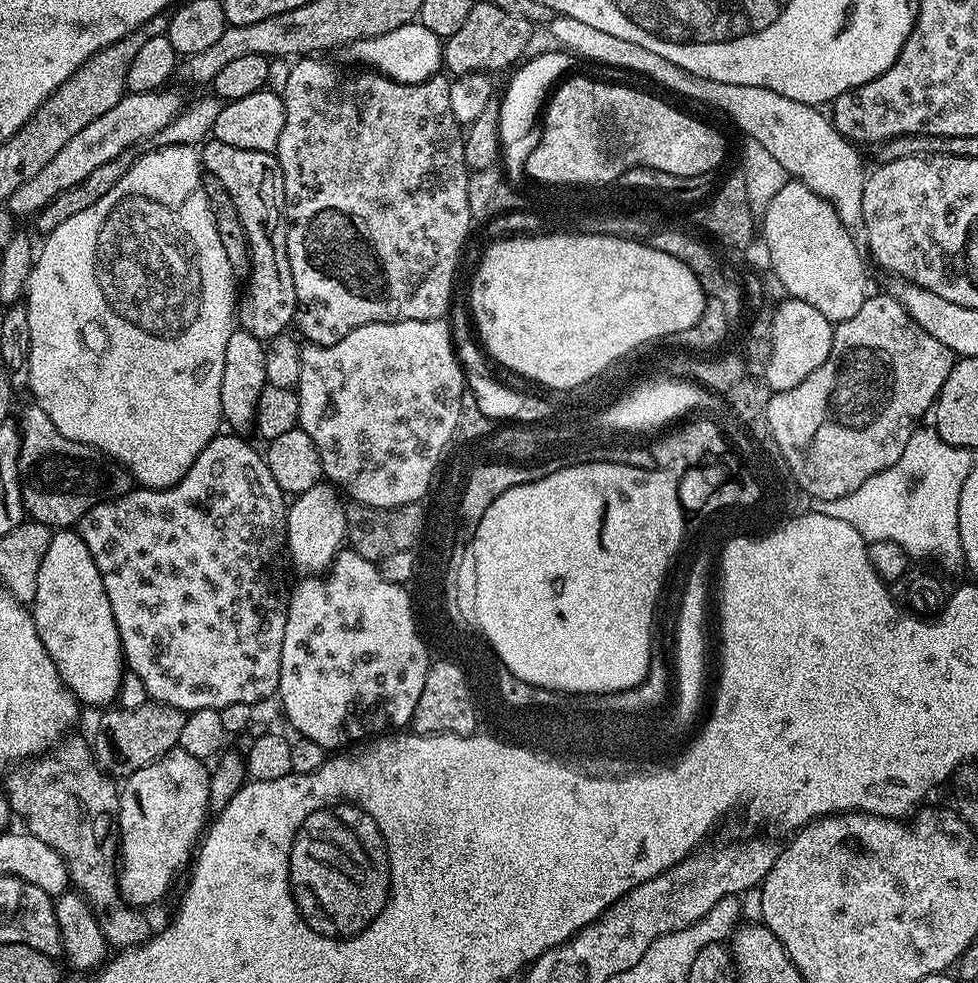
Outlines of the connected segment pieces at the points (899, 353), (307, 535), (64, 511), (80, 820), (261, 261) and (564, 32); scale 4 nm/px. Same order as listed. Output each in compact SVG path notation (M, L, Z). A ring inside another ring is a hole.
M891 294L869 295L865 298L862 302L862 310L858 310L858 314L854 314L854 318L841 320L835 325L832 334L832 349L826 362L822 362L822 366L818 366L818 370L810 373L796 391L776 397L769 408L769 420L772 422L772 427L776 428L776 438L780 444L784 444L784 452L788 452L788 460L792 460L792 468L796 468L796 476L800 476L800 480L804 480L803 492L807 488L812 488L811 499L813 501L842 498L843 495L848 495L851 491L858 489L858 486L861 486L872 475L876 475L898 462L906 444L916 433L918 422L920 422L916 419L922 419L924 411L927 408L929 411L935 405L936 398L950 374L953 363L954 353L946 346L942 346L942 342L938 342L938 338L930 338L930 334L926 334L926 330L922 330L922 326L918 326L918 322L914 322L914 318L910 318L910 314L906 314L904 307Z
M321 482L310 486L301 496L291 501L288 510L287 555L304 570L322 570L331 565L346 540L345 501L331 483Z
M29 406L24 417L18 420L20 430L20 500L24 511L35 523L47 524L53 530L68 530L79 525L81 518L95 504L103 500L114 500L117 496L125 496L133 491L134 481L128 471L111 460L109 456L91 448L89 444L74 442L66 438L66 434L58 434L58 426L50 422L50 418L41 408Z
M68 740L57 743L51 750L26 762L26 770L11 769L14 778L5 775L2 780L3 791L8 797L8 806L24 819L23 827L34 838L46 842L68 864L68 878L75 891L87 900L96 915L98 926L105 941L116 950L135 948L149 939L148 920L139 907L133 907L122 898L118 879L118 849L120 834L116 815L120 812L120 793L118 784L105 769L96 763L93 749L84 740Z
M212 138L203 145L202 168L211 179L222 182L248 235L252 269L248 272L248 289L245 292L243 289L238 296L239 327L261 342L270 341L283 333L296 315L296 291L288 261L288 221L284 215L284 179L280 164L271 152L242 150Z
M557 14L550 25L552 36L557 40L561 49L567 50L573 57L581 56L584 60L593 60L596 64L609 64L612 68L625 68L628 72L637 72L640 76L649 76L656 84L685 96L688 100L697 100L700 104L709 104L720 112L725 112L738 127L744 131L743 135L757 142L762 142L774 158L785 168L787 175L793 180L799 180L810 191L818 194L826 202L834 206L838 218L849 230L856 230L863 225L862 190L866 179L866 167L860 161L857 145L847 140L837 128L832 125L831 119L824 116L819 107L802 102L794 102L782 94L774 94L774 90L766 90L762 86L738 86L734 82L714 82L710 78L702 78L698 74L690 74L690 70L682 70L682 66L674 66L674 62L666 62L662 54L653 54L646 50L646 46L637 46L634 42L625 42L623 38L614 38L614 34L605 34L586 22L578 22L578 18Z

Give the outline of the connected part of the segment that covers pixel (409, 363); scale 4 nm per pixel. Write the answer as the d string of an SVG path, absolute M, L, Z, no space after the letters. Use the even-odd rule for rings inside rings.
M441 318L367 324L350 330L346 338L330 346L305 343L300 352L299 427L314 438L324 476L337 489L348 491L355 503L375 508L388 508L388 498L396 498L396 482L402 482L398 486L402 490L424 488L440 448L456 435L459 404L466 387L449 321Z

